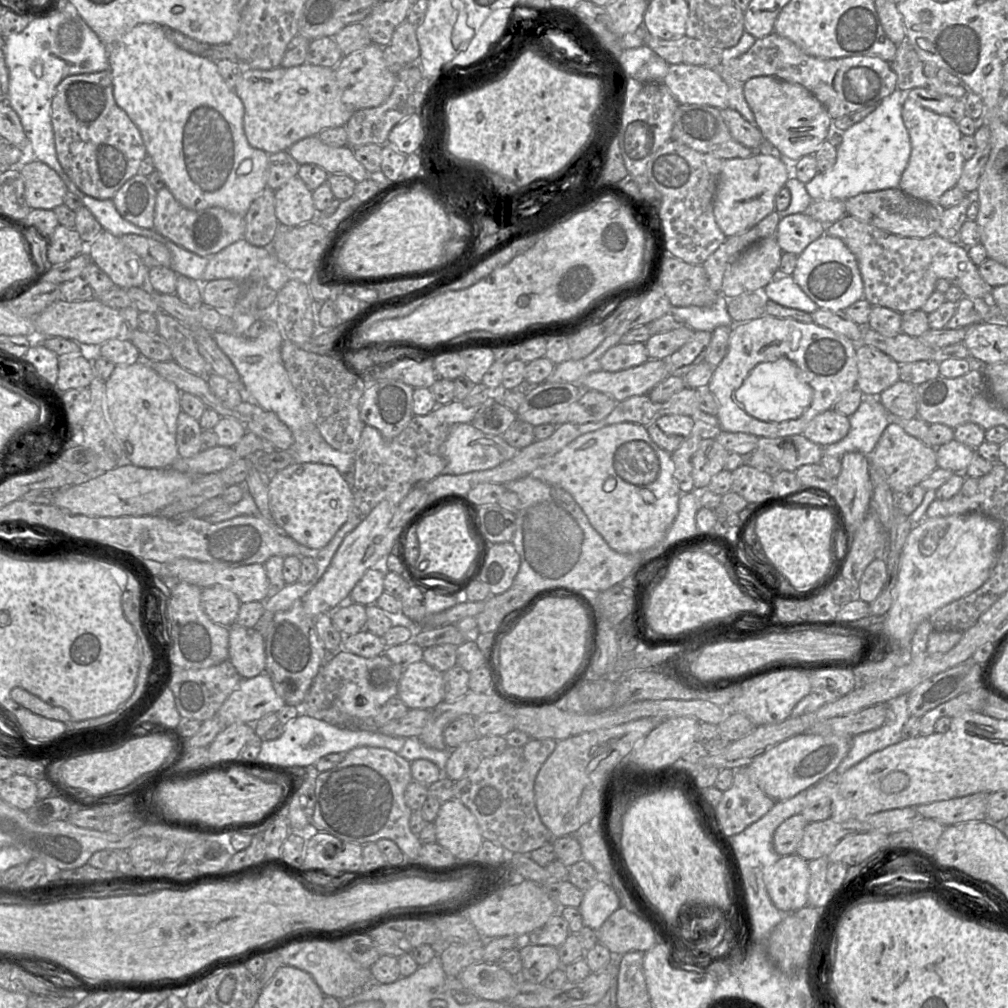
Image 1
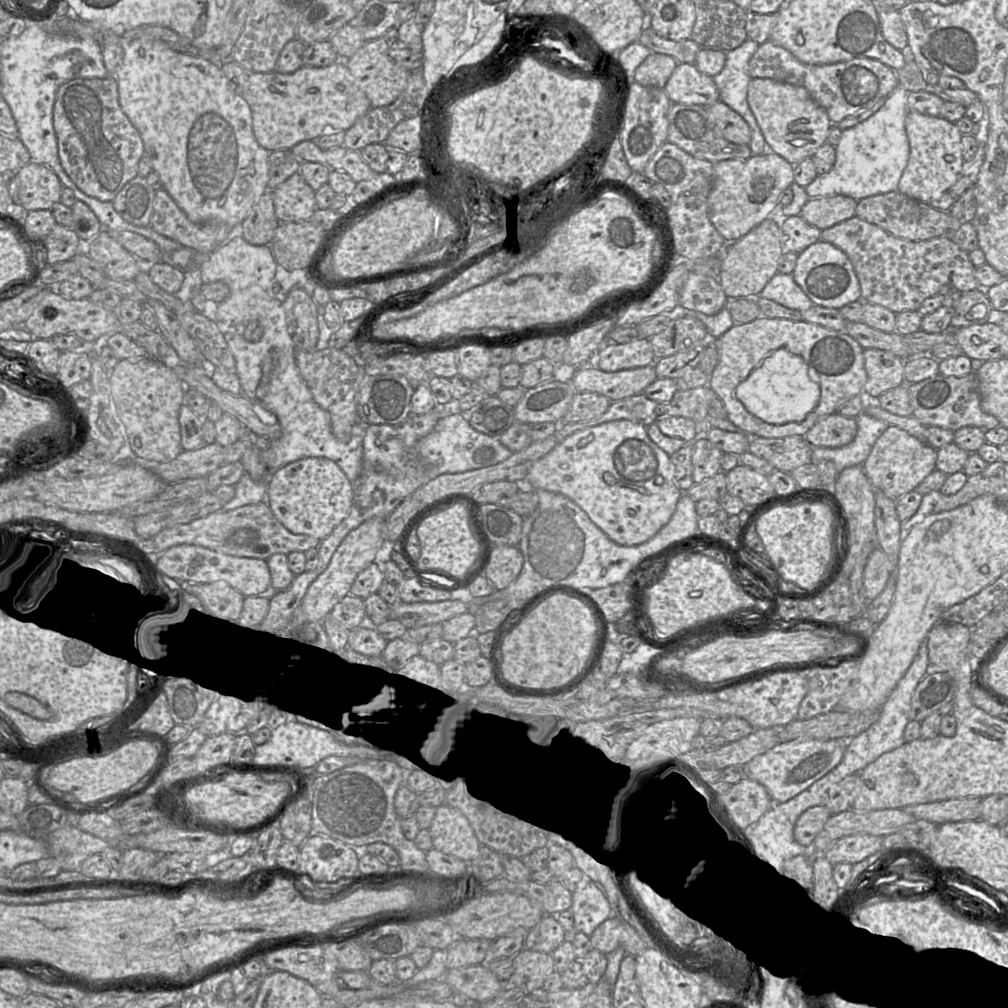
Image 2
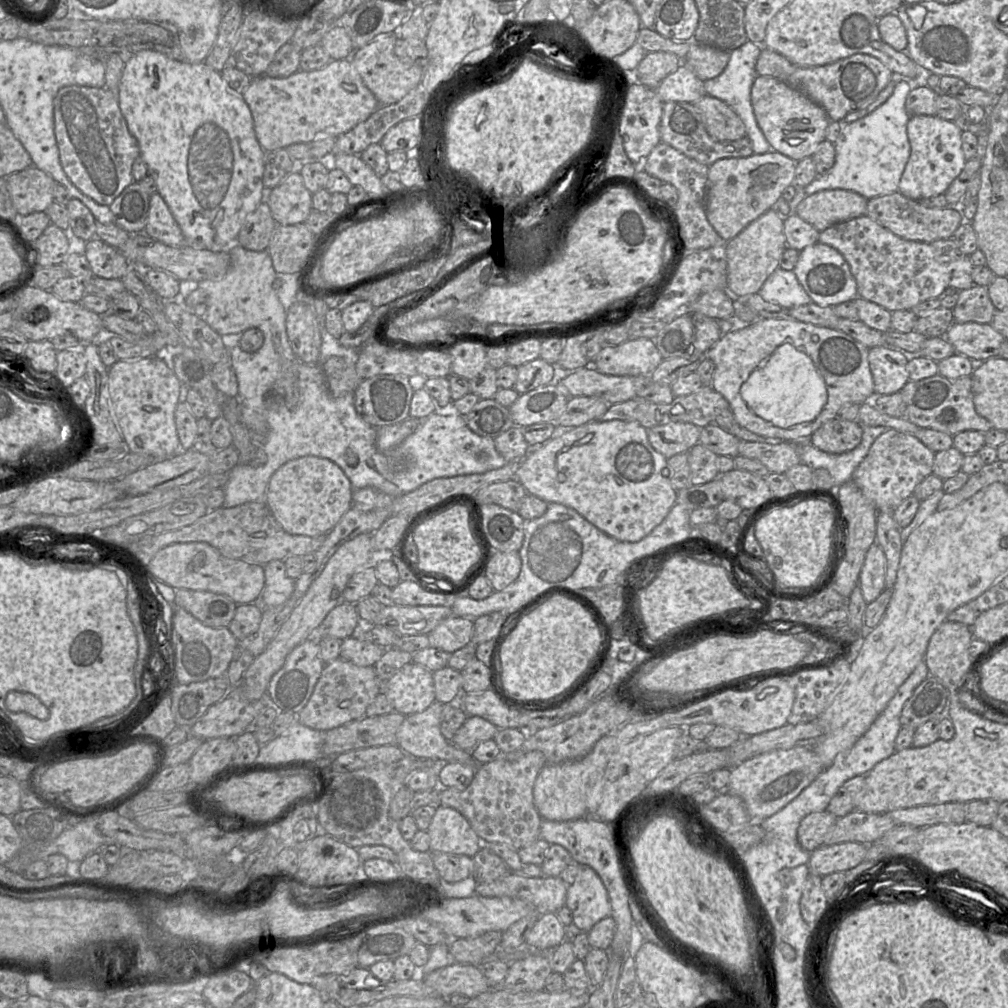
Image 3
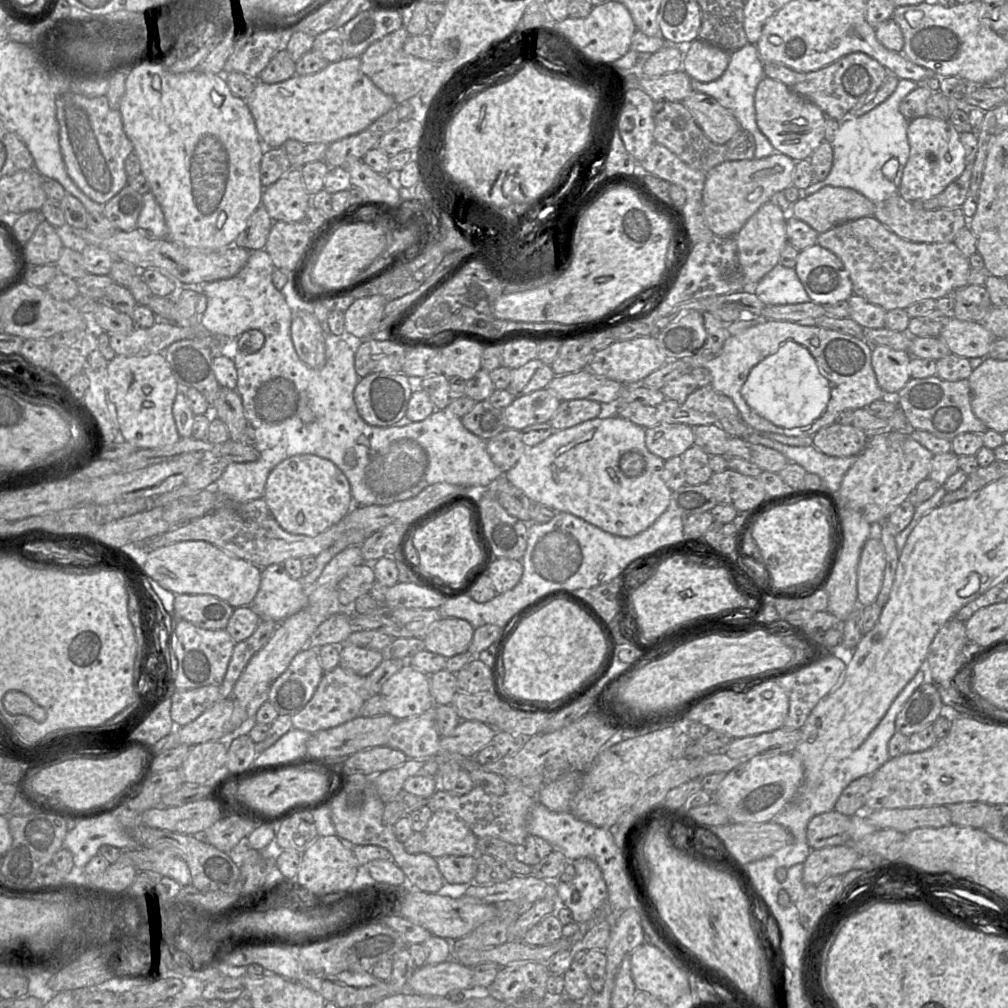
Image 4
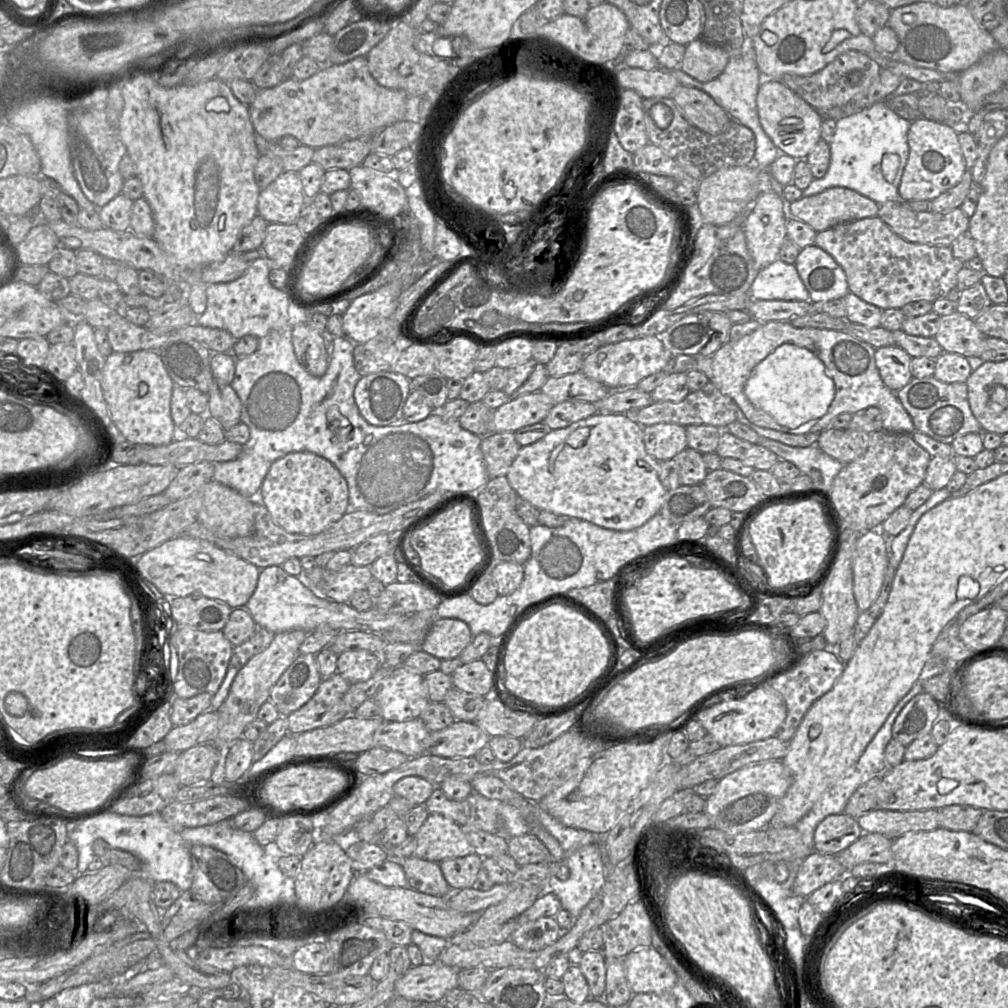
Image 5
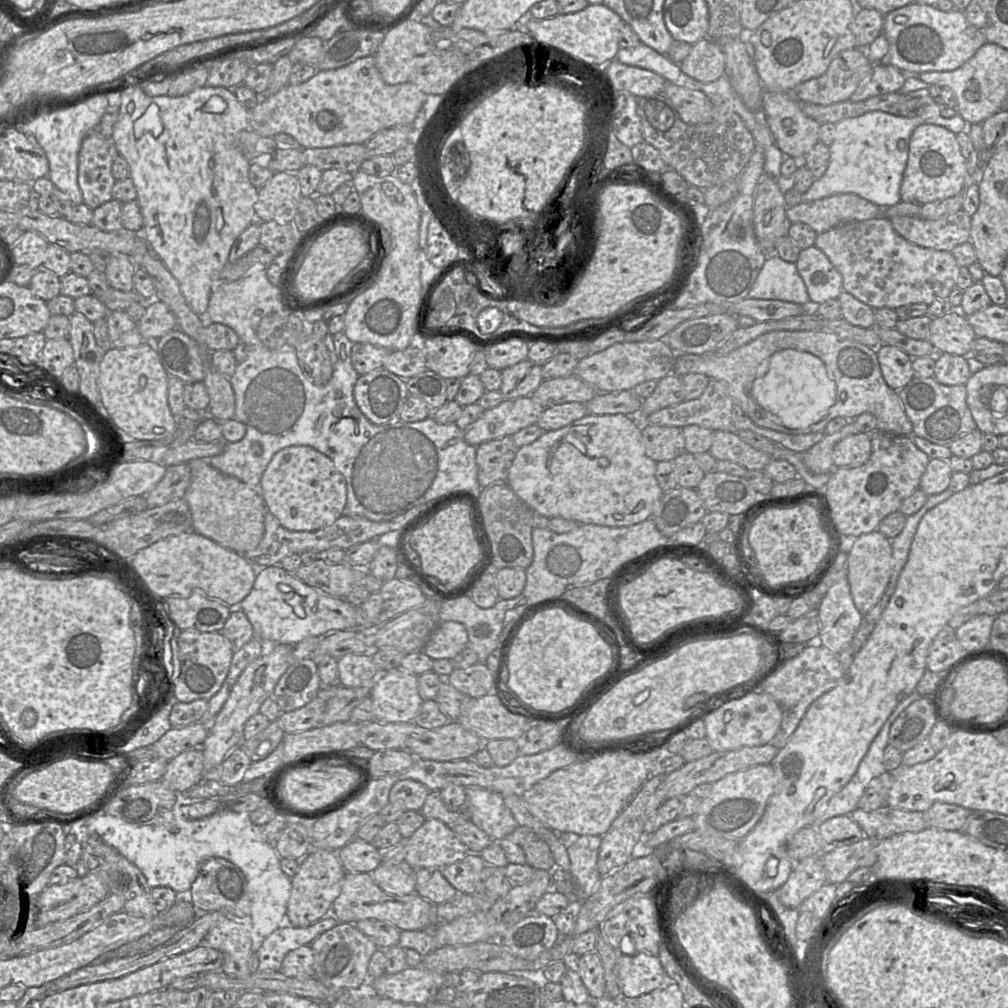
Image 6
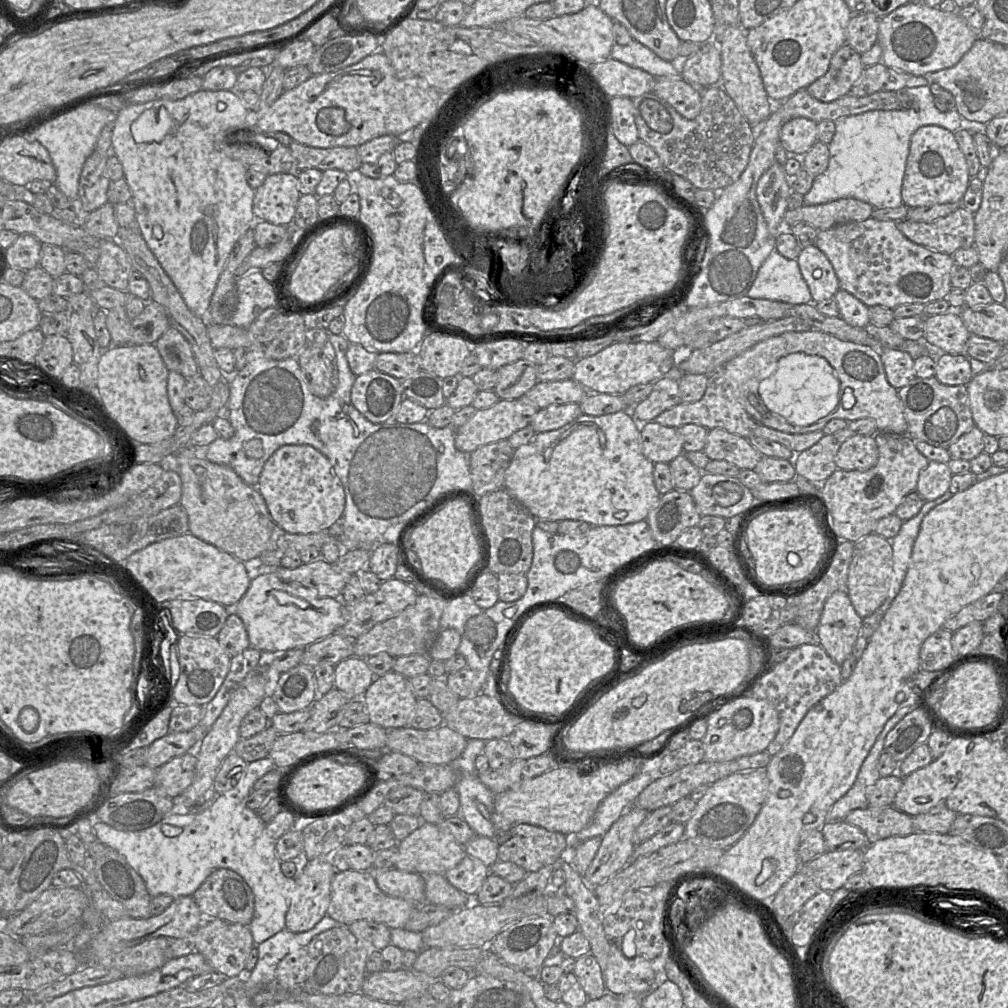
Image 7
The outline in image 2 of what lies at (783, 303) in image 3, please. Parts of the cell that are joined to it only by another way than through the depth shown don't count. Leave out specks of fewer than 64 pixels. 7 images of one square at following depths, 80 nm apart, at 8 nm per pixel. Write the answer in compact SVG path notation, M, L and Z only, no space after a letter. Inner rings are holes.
M777 272L766 284L760 297L775 301L787 308L805 311L814 303L795 282L792 274Z

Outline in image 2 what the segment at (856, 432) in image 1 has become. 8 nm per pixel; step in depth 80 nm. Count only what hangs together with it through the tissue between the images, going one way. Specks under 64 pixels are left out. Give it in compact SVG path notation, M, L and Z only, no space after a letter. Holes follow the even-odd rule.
M864 411L855 420L857 433L852 442L838 448L813 447L811 463L817 464L822 460L829 460L835 465L838 474L847 467L862 465L877 439L890 425Z

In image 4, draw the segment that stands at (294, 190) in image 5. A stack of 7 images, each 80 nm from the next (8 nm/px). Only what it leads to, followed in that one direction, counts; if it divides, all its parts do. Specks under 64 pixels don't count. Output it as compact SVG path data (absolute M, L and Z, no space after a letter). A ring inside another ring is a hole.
M291 168L275 183L263 189L261 206L274 222L295 223L304 217L311 206L311 198L300 169Z

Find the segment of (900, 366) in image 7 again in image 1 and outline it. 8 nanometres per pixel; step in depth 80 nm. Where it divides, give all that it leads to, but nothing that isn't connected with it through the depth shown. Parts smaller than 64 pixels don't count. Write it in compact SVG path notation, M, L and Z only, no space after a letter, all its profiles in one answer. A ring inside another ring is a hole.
M856 345L858 368L856 387L865 397L878 397L881 392L900 380L900 364L875 347Z

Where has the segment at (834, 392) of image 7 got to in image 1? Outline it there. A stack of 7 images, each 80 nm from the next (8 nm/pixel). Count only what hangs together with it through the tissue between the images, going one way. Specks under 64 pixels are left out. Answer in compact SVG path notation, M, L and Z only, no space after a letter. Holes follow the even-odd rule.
M787 358L759 364L736 391L738 403L747 414L765 422L782 422L799 418L810 406L813 389L805 381L804 373Z

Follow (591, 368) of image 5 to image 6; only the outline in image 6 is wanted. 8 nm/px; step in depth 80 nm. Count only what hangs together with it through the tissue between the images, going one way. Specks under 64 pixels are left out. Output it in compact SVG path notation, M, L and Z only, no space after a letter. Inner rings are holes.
M665 339L617 342L580 359L576 375L592 385L597 392L632 390L639 383L659 380L672 373L675 358L676 353Z

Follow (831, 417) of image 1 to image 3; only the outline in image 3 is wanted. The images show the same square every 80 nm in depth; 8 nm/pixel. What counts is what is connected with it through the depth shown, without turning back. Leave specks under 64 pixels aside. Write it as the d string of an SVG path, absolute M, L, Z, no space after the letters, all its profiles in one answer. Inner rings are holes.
M838 417L824 423L809 438L809 442L821 451L841 454L856 448L862 440L862 428L858 421Z

